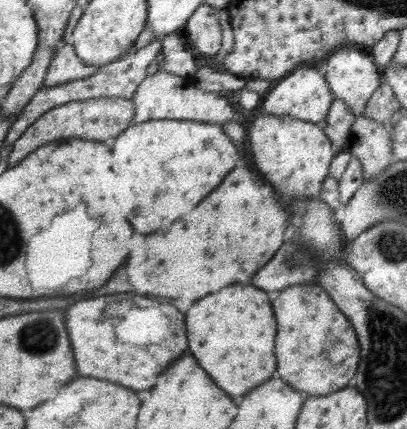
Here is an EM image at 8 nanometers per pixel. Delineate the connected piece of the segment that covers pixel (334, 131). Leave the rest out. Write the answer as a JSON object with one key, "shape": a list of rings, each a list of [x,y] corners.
{"shape":[[[334,97],[331,105],[329,105],[325,125],[321,126],[321,130],[329,136],[333,151],[341,152],[345,148],[349,129],[355,119],[356,116],[350,111],[350,107]]]}

